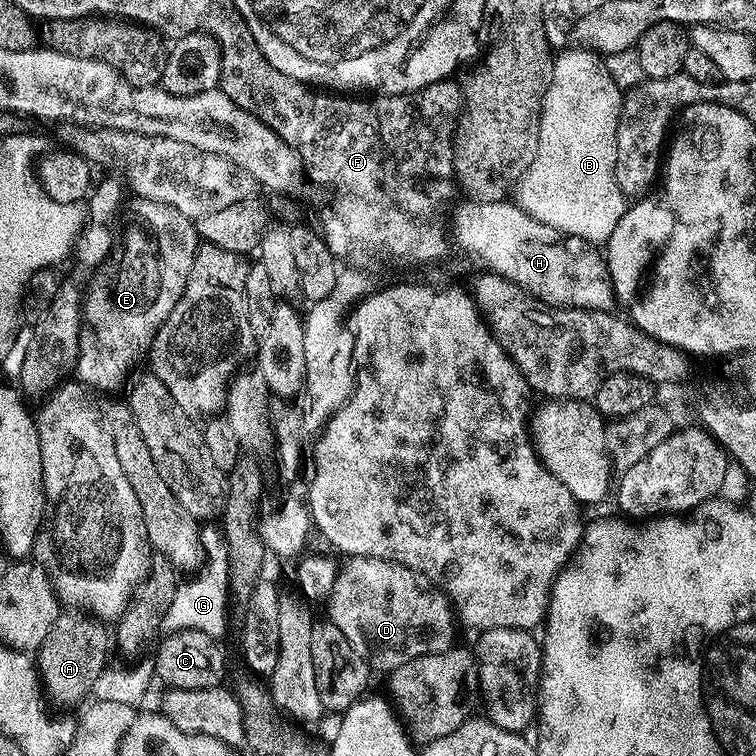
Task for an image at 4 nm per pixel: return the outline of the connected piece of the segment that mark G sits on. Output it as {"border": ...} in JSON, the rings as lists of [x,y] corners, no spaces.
{"border":[[[205,525],[201,529],[200,543],[204,548],[204,565],[196,578],[179,583],[162,621],[167,631],[196,629],[212,639],[221,639],[228,624],[228,604],[230,605],[228,548],[219,527]]]}

